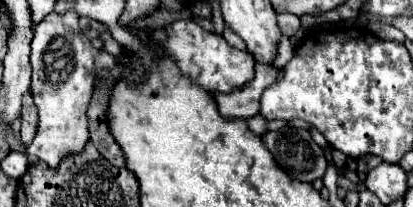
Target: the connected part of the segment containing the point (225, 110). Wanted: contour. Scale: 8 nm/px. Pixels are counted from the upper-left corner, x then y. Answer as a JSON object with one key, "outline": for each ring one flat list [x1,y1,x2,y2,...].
{"outline":[[256,66,256,78,228,94,214,94,218,102,218,110,224,118,242,118,248,120,260,112,260,98,262,92,276,80,274,66]]}

